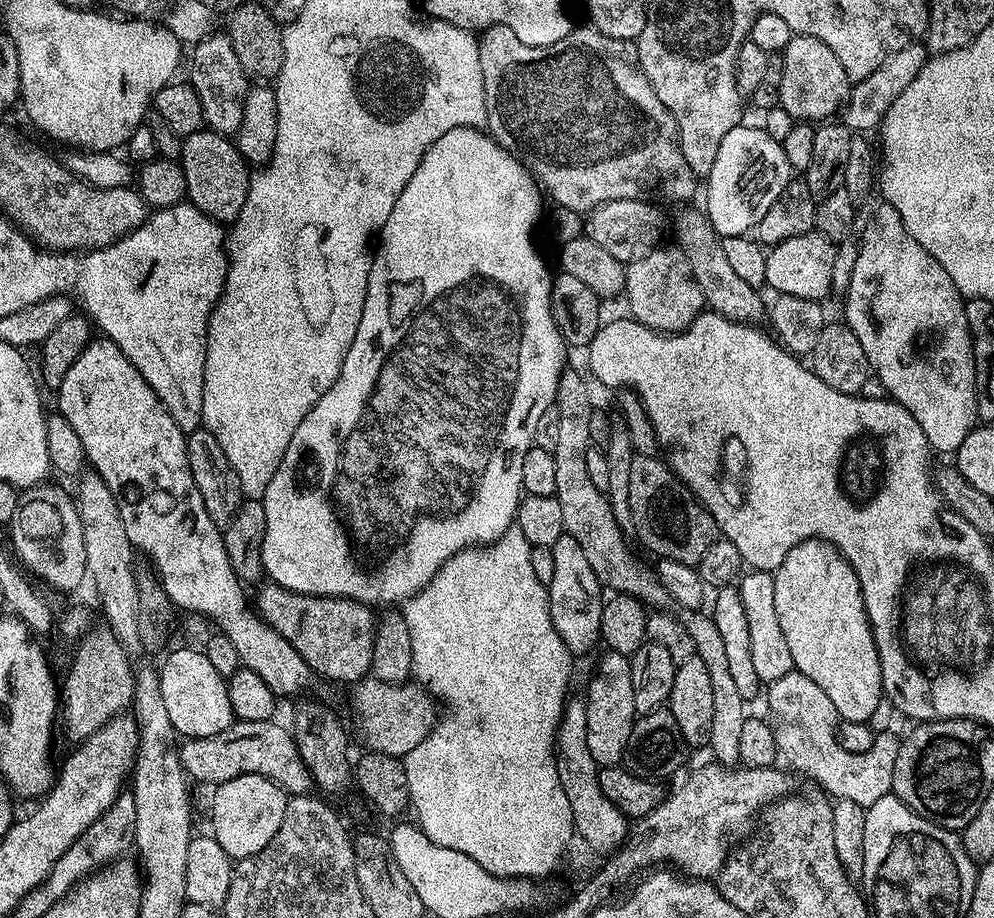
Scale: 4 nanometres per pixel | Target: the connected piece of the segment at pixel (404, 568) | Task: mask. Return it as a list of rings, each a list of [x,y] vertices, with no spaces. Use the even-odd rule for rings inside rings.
[[[451,128],[451,129],[450,129],[450,130],[449,130],[449,132],[447,132],[447,133],[446,133],[446,134],[442,134],[442,138],[438,138],[438,142],[434,142],[434,143],[433,143],[433,144],[431,144],[431,145],[430,145],[430,146],[429,146],[429,148],[428,148],[428,149],[427,149],[427,150],[426,150],[426,154],[425,154],[425,155],[424,155],[424,157],[423,157],[423,158],[422,158],[422,162],[418,162],[418,170],[414,170],[414,178],[410,178],[410,182],[406,182],[406,190],[402,190],[402,194],[398,194],[398,202],[394,202],[394,208],[393,208],[393,209],[391,209],[391,210],[390,210],[390,218],[386,218],[386,222],[385,222],[385,223],[384,223],[384,226],[383,226],[383,227],[381,227],[381,228],[380,228],[380,231],[379,231],[379,233],[378,233],[378,243],[377,243],[377,244],[376,244],[376,245],[375,245],[375,248],[374,248],[374,255],[373,255],[373,257],[372,257],[372,269],[371,269],[371,270],[370,270],[370,274],[369,274],[369,275],[368,275],[368,289],[367,289],[367,290],[366,290],[366,306],[362,306],[362,322],[358,322],[358,330],[357,330],[357,331],[356,331],[356,333],[355,333],[355,334],[354,334],[354,342],[350,342],[350,350],[346,350],[346,362],[342,362],[342,370],[341,370],[341,371],[340,371],[340,373],[339,373],[339,374],[338,374],[338,378],[337,378],[337,379],[336,379],[336,381],[335,381],[335,382],[334,382],[334,386],[330,386],[330,390],[326,390],[326,394],[322,394],[322,398],[318,398],[318,402],[317,402],[317,403],[316,403],[316,405],[315,405],[315,406],[313,406],[313,408],[312,408],[312,409],[311,409],[311,410],[310,410],[310,414],[306,414],[306,418],[302,418],[302,422],[301,422],[301,423],[300,423],[300,425],[299,425],[299,426],[298,426],[298,430],[294,430],[294,438],[290,438],[290,446],[286,446],[286,454],[285,454],[285,455],[284,455],[284,457],[283,457],[283,458],[282,458],[282,462],[281,462],[281,463],[280,463],[280,465],[279,465],[279,466],[278,466],[278,470],[274,470],[274,478],[270,478],[270,486],[266,486],[266,494],[265,494],[265,495],[264,495],[264,499],[263,499],[263,501],[262,501],[262,503],[263,503],[263,506],[264,506],[264,509],[265,509],[265,510],[266,510],[266,530],[265,530],[265,531],[264,531],[264,541],[263,541],[263,542],[262,542],[262,546],[261,546],[261,547],[260,547],[260,563],[261,563],[261,565],[262,565],[262,568],[263,568],[263,571],[265,571],[265,570],[266,570],[266,571],[268,571],[268,577],[267,577],[267,579],[268,579],[268,580],[269,580],[269,581],[271,581],[271,583],[273,583],[273,584],[281,584],[281,586],[283,586],[283,587],[284,587],[284,588],[289,588],[289,589],[290,589],[290,590],[294,590],[294,591],[295,591],[295,592],[302,592],[302,593],[308,593],[308,594],[310,594],[310,595],[311,595],[311,596],[345,596],[345,597],[347,597],[347,599],[348,599],[348,600],[357,600],[357,601],[358,601],[358,602],[359,602],[359,604],[367,604],[367,605],[369,605],[369,606],[377,606],[377,605],[376,605],[376,604],[384,604],[384,605],[380,605],[380,606],[400,606],[400,605],[403,605],[403,604],[404,604],[404,603],[405,603],[405,602],[407,602],[407,601],[408,601],[408,600],[409,600],[409,599],[410,599],[410,597],[411,597],[411,596],[414,596],[414,595],[416,595],[416,593],[417,593],[417,592],[419,592],[419,591],[420,591],[420,589],[421,589],[421,588],[424,588],[424,587],[425,587],[425,585],[427,585],[427,584],[428,584],[428,583],[429,583],[429,581],[431,581],[431,580],[432,580],[432,578],[433,578],[433,576],[434,576],[434,574],[435,574],[435,573],[436,573],[436,571],[437,571],[437,569],[439,569],[439,568],[440,568],[440,567],[441,567],[441,565],[443,565],[443,564],[444,564],[444,563],[445,563],[445,561],[447,561],[447,560],[448,560],[448,559],[449,559],[449,557],[451,557],[451,556],[452,556],[452,555],[453,555],[453,553],[455,553],[455,552],[456,552],[456,551],[460,551],[460,550],[461,550],[461,549],[463,549],[463,548],[464,548],[464,547],[471,547],[471,546],[474,546],[474,545],[477,545],[477,544],[485,544],[485,543],[489,543],[489,542],[490,542],[490,541],[492,541],[492,540],[494,540],[494,539],[496,539],[496,538],[497,538],[497,537],[499,537],[499,536],[500,536],[500,535],[501,535],[501,533],[503,533],[503,532],[504,532],[504,531],[505,531],[505,529],[507,529],[507,528],[509,528],[509,527],[511,527],[511,526],[512,526],[512,525],[513,525],[513,522],[514,522],[514,521],[515,521],[515,518],[516,518],[516,510],[517,510],[517,508],[519,508],[519,506],[520,506],[520,502],[521,502],[521,499],[522,499],[522,458],[526,458],[526,454],[527,454],[527,453],[528,453],[528,451],[529,451],[529,450],[531,450],[531,448],[533,448],[533,447],[534,447],[534,441],[535,441],[535,438],[536,438],[536,427],[537,427],[537,426],[538,426],[538,418],[542,418],[542,413],[543,413],[543,412],[545,412],[545,410],[546,410],[546,409],[547,409],[547,408],[550,408],[550,407],[553,407],[553,405],[555,405],[555,403],[556,403],[556,391],[557,391],[557,390],[558,390],[558,386],[559,386],[559,385],[560,385],[560,375],[561,375],[561,374],[563,374],[563,372],[564,372],[564,371],[565,371],[565,370],[566,370],[566,364],[564,364],[564,351],[566,351],[566,345],[565,345],[565,343],[564,343],[564,335],[563,335],[563,334],[561,334],[561,333],[560,333],[560,331],[559,331],[559,330],[558,330],[558,326],[557,326],[557,325],[556,325],[556,319],[555,319],[555,318],[554,318],[554,314],[553,314],[553,313],[552,313],[552,282],[553,282],[553,279],[554,279],[554,276],[553,276],[553,273],[551,273],[551,274],[550,274],[550,273],[548,273],[548,264],[547,264],[547,262],[546,262],[546,261],[544,261],[544,260],[543,260],[543,258],[542,258],[542,257],[540,257],[540,252],[539,252],[539,250],[538,250],[538,249],[536,249],[536,244],[535,244],[535,242],[534,242],[534,241],[532,241],[532,227],[534,227],[534,226],[535,226],[535,224],[536,224],[536,223],[538,223],[538,222],[539,222],[539,220],[540,220],[540,194],[541,194],[541,195],[542,195],[542,188],[541,188],[541,185],[540,185],[540,184],[539,184],[539,183],[538,183],[538,181],[537,181],[537,177],[536,177],[536,176],[535,176],[535,175],[533,175],[533,173],[532,173],[532,172],[531,172],[531,171],[530,171],[530,168],[529,168],[529,165],[528,165],[528,164],[527,164],[527,163],[525,163],[525,161],[524,161],[524,164],[523,164],[523,162],[522,162],[522,161],[520,161],[520,160],[519,160],[519,158],[520,158],[520,159],[521,159],[521,157],[520,157],[520,156],[519,156],[519,155],[516,155],[516,156],[517,156],[517,157],[516,157],[516,156],[512,156],[512,155],[516,155],[516,154],[513,154],[513,153],[512,153],[512,152],[511,152],[511,151],[509,151],[509,149],[506,149],[506,148],[503,148],[503,147],[502,147],[502,145],[501,145],[501,144],[499,144],[499,143],[498,143],[498,141],[497,141],[497,140],[494,140],[494,139],[492,139],[492,137],[491,137],[491,135],[489,135],[489,133],[488,133],[488,132],[487,132],[487,131],[484,131],[484,130],[481,130],[481,129],[479,129],[479,128]]]

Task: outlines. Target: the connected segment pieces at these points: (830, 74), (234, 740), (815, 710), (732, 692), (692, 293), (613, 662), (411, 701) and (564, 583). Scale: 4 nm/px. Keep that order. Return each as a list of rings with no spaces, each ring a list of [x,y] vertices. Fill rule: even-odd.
[[[797,36],[790,38],[780,60],[779,107],[786,109],[796,122],[824,122],[841,111],[848,102],[850,81],[842,62],[834,55],[834,50],[818,38]]]
[[[275,719],[259,720],[258,722],[246,722],[236,720],[222,734],[214,734],[206,738],[188,738],[180,744],[180,761],[184,764],[185,773],[193,781],[201,780],[204,784],[215,786],[233,780],[239,776],[261,776],[267,780],[273,780],[285,793],[292,796],[306,796],[313,791],[314,781],[306,762],[302,760],[302,754],[296,745],[295,735],[287,727],[276,724]]]
[[[793,670],[790,674],[771,681],[766,696],[767,692],[770,723],[775,732],[775,767],[798,770],[820,782],[829,795],[837,799],[854,800],[865,808],[892,792],[894,765],[901,741],[898,736],[895,737],[890,732],[878,732],[873,737],[870,749],[862,754],[842,754],[835,723],[824,722],[824,716],[836,716],[834,704],[813,679]],[[840,756],[844,766],[840,766]]]
[[[685,608],[679,613],[678,619],[682,626],[686,626],[686,634],[694,638],[696,655],[706,662],[706,670],[710,670],[710,687],[714,689],[714,723],[710,725],[710,738],[708,744],[717,761],[739,761],[738,733],[742,730],[742,722],[746,718],[746,702],[742,694],[738,694],[736,685],[730,675],[730,665],[726,659],[726,649],[722,642],[722,634],[718,634],[718,626],[714,626],[711,615],[707,611],[694,608]],[[733,760],[733,761],[728,761]]]
[[[657,246],[645,251],[624,273],[623,295],[628,296],[631,319],[661,334],[675,334],[689,328],[705,311],[704,295],[686,262],[686,254],[675,246]]]
[[[607,649],[588,684],[584,703],[587,710],[588,750],[599,767],[615,767],[625,759],[635,720],[631,659],[620,651]]]
[[[369,674],[355,681],[352,690],[352,716],[356,719],[356,732],[367,751],[402,758],[432,732],[438,719],[432,697],[419,683],[392,684]]]
[[[560,536],[558,542],[552,544],[551,549],[554,554],[554,578],[546,587],[554,630],[558,630],[569,652],[588,652],[595,644],[601,643],[600,627],[606,599],[605,589],[594,574],[594,569],[590,567],[590,561],[586,558],[582,546],[578,546],[578,542],[574,542],[572,536]]]

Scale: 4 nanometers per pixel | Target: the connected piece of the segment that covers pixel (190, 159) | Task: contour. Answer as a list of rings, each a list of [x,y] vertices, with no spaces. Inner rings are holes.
[[[211,130],[190,134],[183,137],[178,162],[186,174],[186,200],[191,207],[217,222],[231,222],[242,214],[250,183],[250,165],[236,147],[235,139]]]

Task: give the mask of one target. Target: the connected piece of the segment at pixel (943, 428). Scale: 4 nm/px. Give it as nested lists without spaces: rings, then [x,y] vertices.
[[[880,202],[880,205],[872,212],[872,217],[864,224],[858,236],[858,256],[854,265],[853,277],[850,278],[850,286],[846,293],[846,301],[844,304],[843,319],[850,326],[850,330],[854,330],[854,334],[858,338],[858,342],[862,342],[862,350],[868,359],[868,368],[876,371],[876,376],[880,379],[880,384],[885,388],[887,395],[900,404],[910,415],[918,422],[918,426],[922,426],[922,434],[927,438],[929,445],[933,449],[936,448],[940,452],[955,453],[958,446],[962,446],[962,442],[966,438],[966,434],[970,434],[973,428],[977,427],[978,417],[976,414],[976,363],[974,362],[974,350],[972,349],[972,332],[968,328],[968,319],[966,318],[966,310],[964,309],[966,300],[960,295],[958,289],[954,286],[954,282],[950,278],[950,274],[946,274],[943,265],[939,264],[927,252],[915,238],[906,230],[906,226],[902,222],[902,218],[898,214],[898,210],[894,210],[894,206],[887,202]]]

